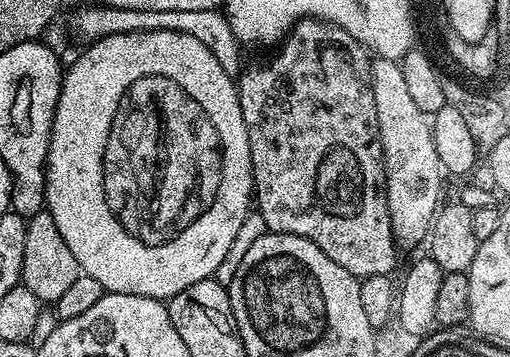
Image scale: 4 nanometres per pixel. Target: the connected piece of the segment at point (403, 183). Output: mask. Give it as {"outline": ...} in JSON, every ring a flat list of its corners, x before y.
{"outline":[[375,56,369,62,370,88,376,105,381,135,386,204,394,240,399,246,416,245,429,236,430,226,441,204,444,172,431,139,429,118,413,103,406,87,402,66,397,60]]}

